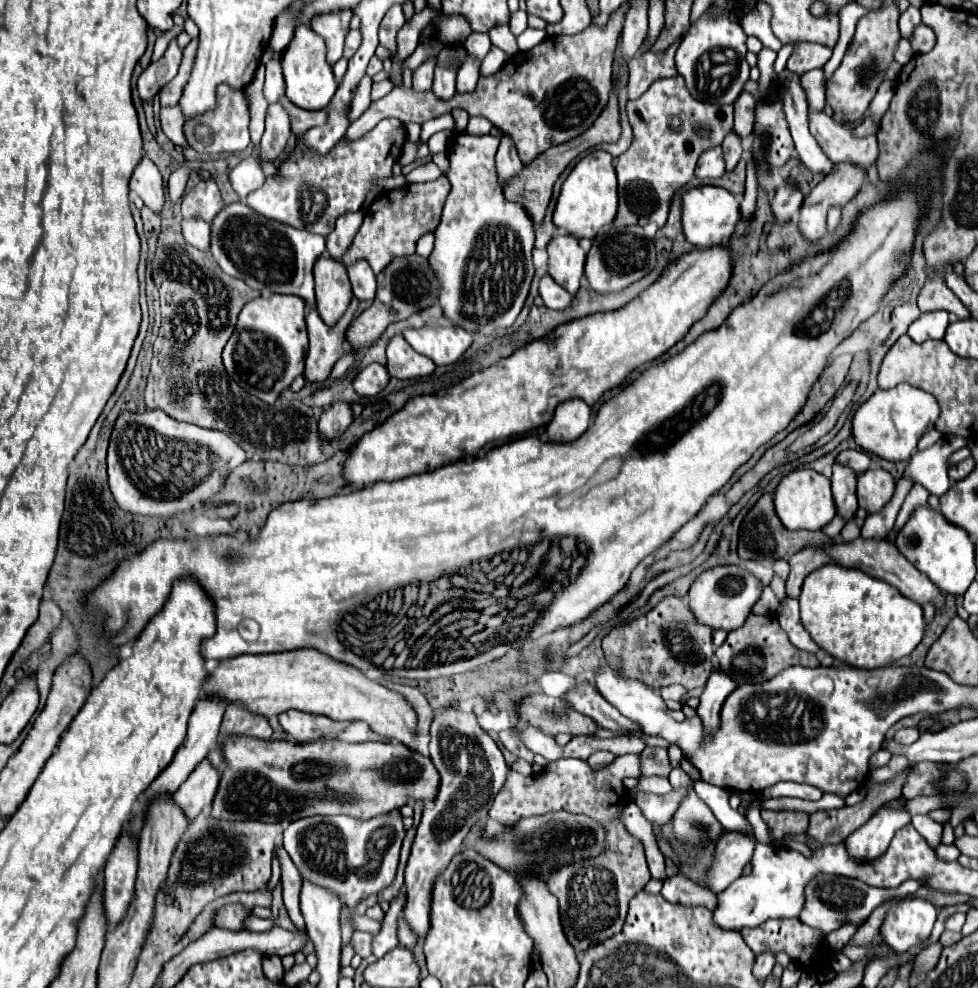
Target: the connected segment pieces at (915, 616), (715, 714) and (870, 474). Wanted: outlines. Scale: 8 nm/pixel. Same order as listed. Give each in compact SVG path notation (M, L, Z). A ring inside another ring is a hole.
M826 564L806 576L800 594L800 616L822 650L856 668L880 668L888 666L890 660L908 656L926 630L920 604L866 572L838 564Z
M714 666L706 688L700 696L700 706L698 706L698 714L706 726L706 732L714 732L718 728L718 720L720 720L720 708L722 702L726 700L726 696L736 688L736 680L730 678L726 672L722 672L718 666Z
M870 468L858 476L858 506L868 514L880 512L894 496L896 480L882 468Z

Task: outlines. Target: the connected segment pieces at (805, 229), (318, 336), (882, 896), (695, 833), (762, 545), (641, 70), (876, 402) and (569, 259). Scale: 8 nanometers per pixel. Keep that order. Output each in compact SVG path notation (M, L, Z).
M840 166L836 174L824 178L806 198L800 210L798 228L808 242L818 242L826 234L826 216L832 206L846 206L864 184L864 170Z
M354 298L344 318L340 318L336 328L328 328L316 310L310 310L306 316L310 348L306 352L304 378L306 382L324 382L330 376L334 362L344 354L344 332L354 318L354 310L358 308L358 300Z
M820 872L806 884L806 890L804 890L806 902L804 902L804 908L802 908L798 918L800 918L800 922L804 922L810 928L818 928L818 930L830 934L832 930L836 930L838 926L842 926L846 922L856 922L856 924L864 922L870 916L870 912L876 906L880 906L882 902L912 894L921 886L921 882L910 879L898 888L876 888L876 886L870 886L870 884L856 880L856 878Z
M676 768L670 772L672 788L684 788L686 796L680 802L678 810L672 816L672 832L674 840L682 844L682 848L694 856L698 848L708 848L710 844L718 844L718 840L726 834L724 826L716 820L712 810L698 798L692 788L692 780L684 770Z
M762 494L762 498L752 506L752 510L748 512L748 516L744 518L742 526L740 526L740 544L738 544L738 556L748 560L778 560L784 558L796 550L802 550L804 546L820 546L820 544L828 544L832 542L832 538L828 538L822 530L818 532L810 532L810 530L800 530L800 532L790 532L782 526L776 510L774 510L774 498L772 494Z
M680 38L666 50L648 50L648 54L644 56L636 56L632 58L632 62L628 64L630 68L630 82L628 82L628 100L636 100L654 80L658 78L667 78L676 76L674 56L678 46L680 46Z
M898 384L890 390L876 390L854 414L852 430L856 444L872 452L884 460L908 460L916 452L918 440L934 428L936 420L940 416L938 400L916 386L910 384Z
M556 236L548 244L548 274L560 282L568 292L576 294L580 288L580 278L584 276L584 256L578 238L574 236Z

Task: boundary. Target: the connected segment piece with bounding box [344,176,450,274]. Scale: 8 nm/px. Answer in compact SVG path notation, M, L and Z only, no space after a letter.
M440 176L438 180L432 180L432 182L402 186L398 190L380 194L368 206L364 222L362 222L348 254L344 254L344 264L356 262L356 258L364 258L370 262L374 274L378 274L388 266L388 262L392 258L412 254L416 248L416 240L422 234L436 230L448 192L450 192L450 182L446 176Z

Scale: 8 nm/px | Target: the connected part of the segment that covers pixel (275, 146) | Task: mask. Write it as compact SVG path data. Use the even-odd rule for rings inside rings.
M280 102L270 104L268 114L266 114L266 130L264 130L262 144L260 144L262 162L280 160L280 156L286 150L286 142L288 142L290 134L292 134L290 116L284 110L284 106L280 106Z

